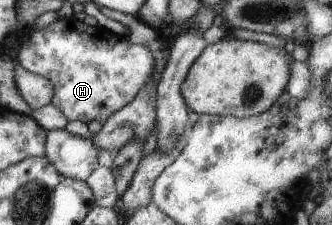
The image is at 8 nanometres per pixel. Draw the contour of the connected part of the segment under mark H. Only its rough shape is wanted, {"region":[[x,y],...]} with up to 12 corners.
{"region":[[72,17],[30,28],[24,70],[101,125],[148,82],[149,43]]}

